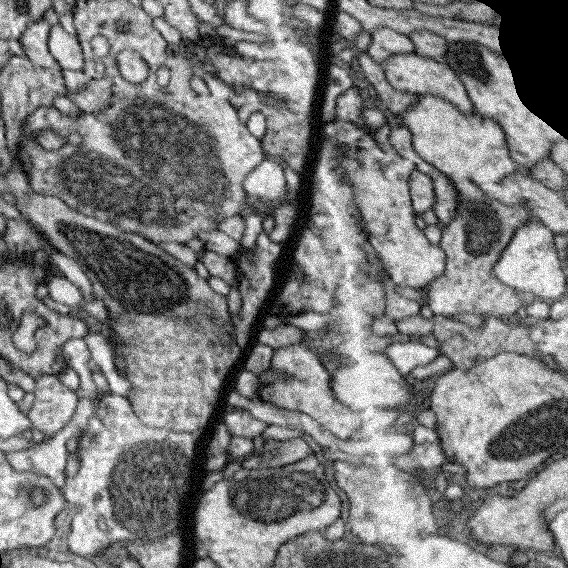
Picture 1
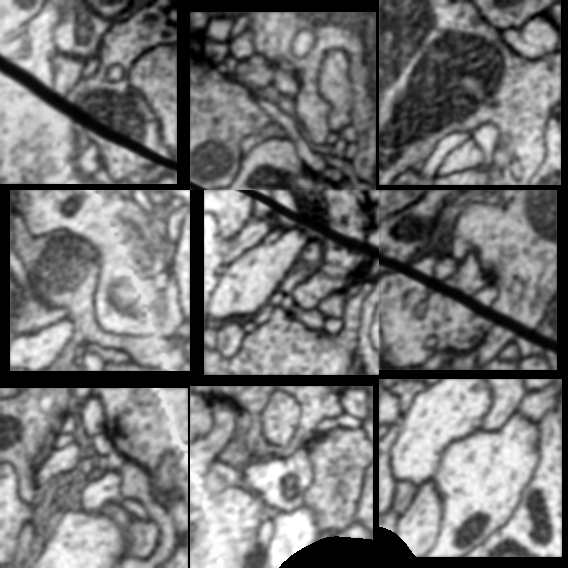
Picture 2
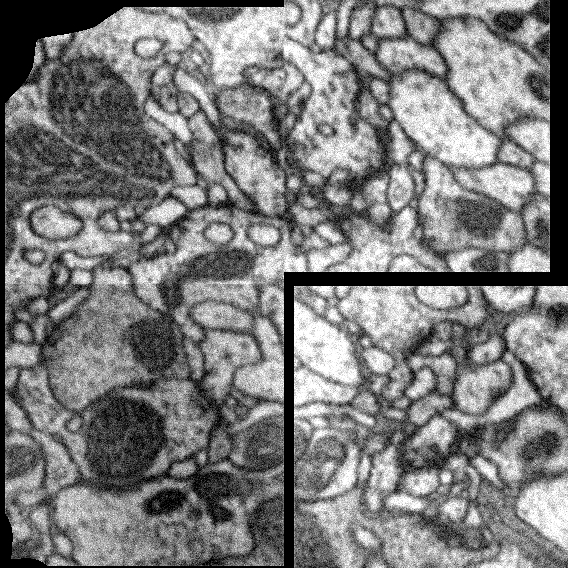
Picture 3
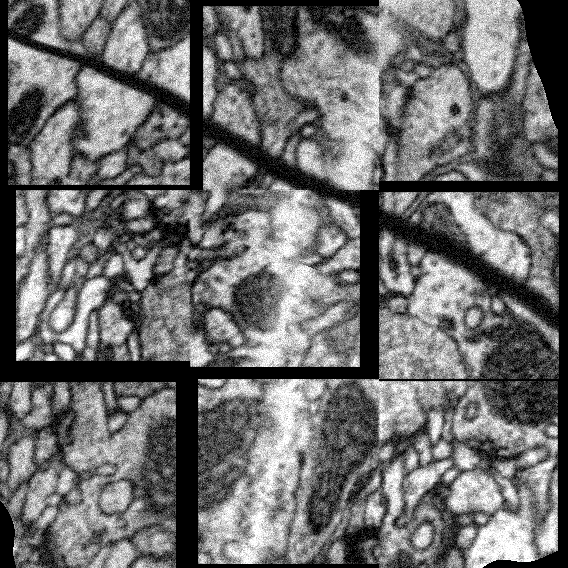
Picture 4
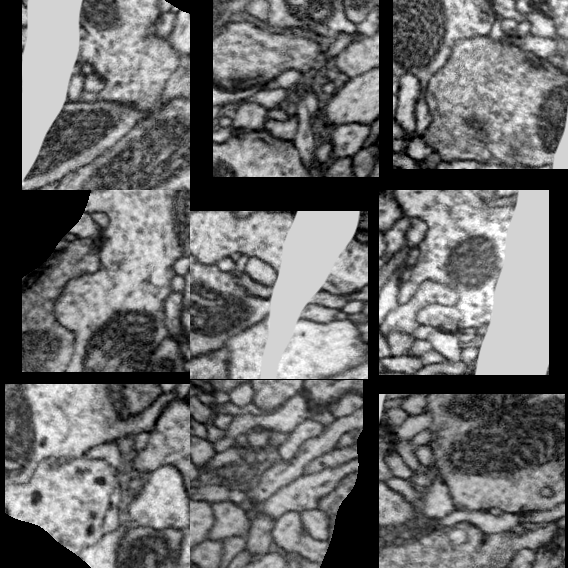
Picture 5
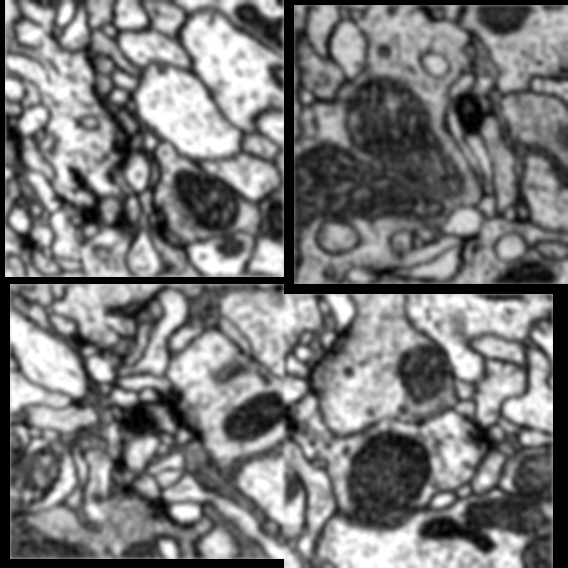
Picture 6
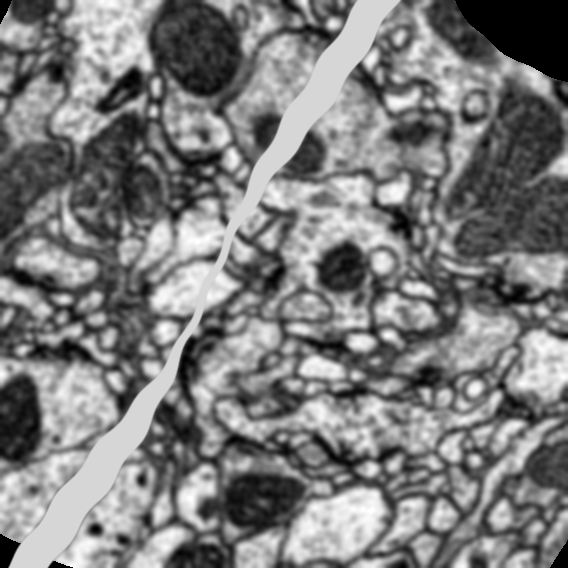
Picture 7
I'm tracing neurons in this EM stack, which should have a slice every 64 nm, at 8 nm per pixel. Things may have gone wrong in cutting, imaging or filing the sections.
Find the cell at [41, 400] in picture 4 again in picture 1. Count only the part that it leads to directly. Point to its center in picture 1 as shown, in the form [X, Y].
[237, 17]

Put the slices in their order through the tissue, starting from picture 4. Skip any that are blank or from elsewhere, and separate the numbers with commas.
4, 1, 5, 7, 6, 3, 2

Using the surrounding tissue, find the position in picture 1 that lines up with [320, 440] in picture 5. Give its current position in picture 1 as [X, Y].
[303, 0]

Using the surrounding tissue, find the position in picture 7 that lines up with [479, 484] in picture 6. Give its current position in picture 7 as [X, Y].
[156, 131]

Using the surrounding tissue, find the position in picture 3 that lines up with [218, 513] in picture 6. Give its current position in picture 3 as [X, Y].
[503, 542]

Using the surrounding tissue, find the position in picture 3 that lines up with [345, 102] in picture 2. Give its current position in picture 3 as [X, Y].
[88, 212]

